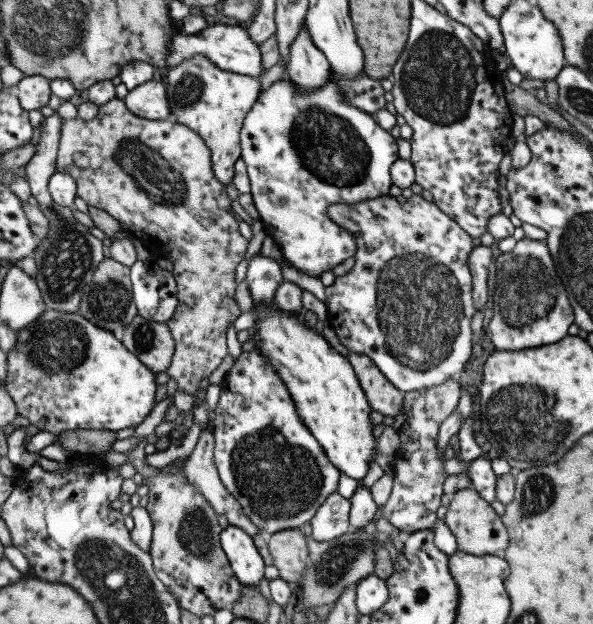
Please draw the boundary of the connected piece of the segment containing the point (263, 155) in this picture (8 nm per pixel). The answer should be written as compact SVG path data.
M329 74L327 80L314 91L302 91L298 89L289 78L276 80L265 90L262 90L243 119L241 130L239 131L239 142L240 159L244 162L246 168L250 185L250 195L255 210L258 212L258 220L261 222L266 236L271 237L279 245L282 257L284 258L284 266L291 266L298 272L312 277L319 277L321 272L325 272L325 270L342 270L354 256L356 249L354 240L348 232L343 231L340 226L337 226L334 222L330 222L326 218L326 208L335 203L349 203L352 205L353 203L388 194L389 186L392 186L388 170L398 157L397 145L391 134L381 129L377 125L376 119L373 120L370 114L351 106L348 98L341 92L339 85L332 79L331 74Z

